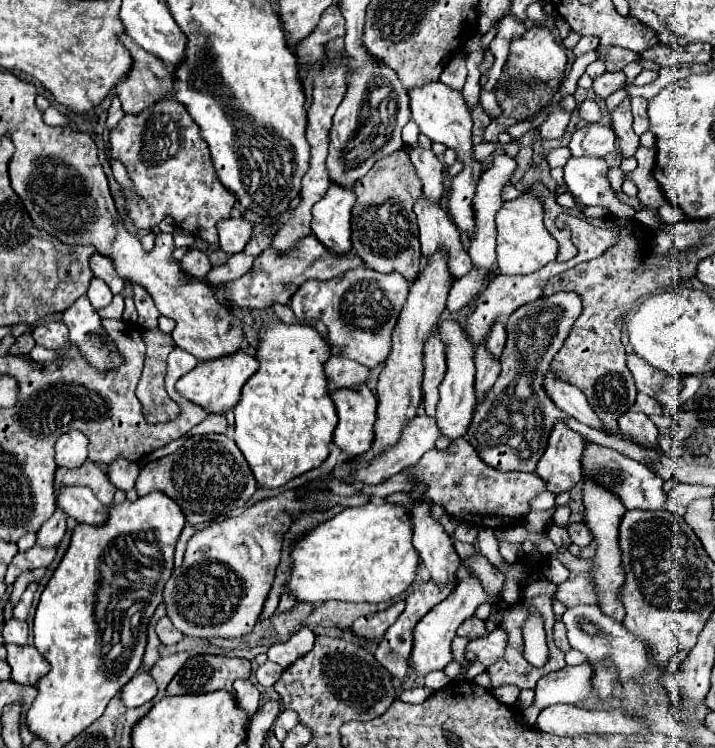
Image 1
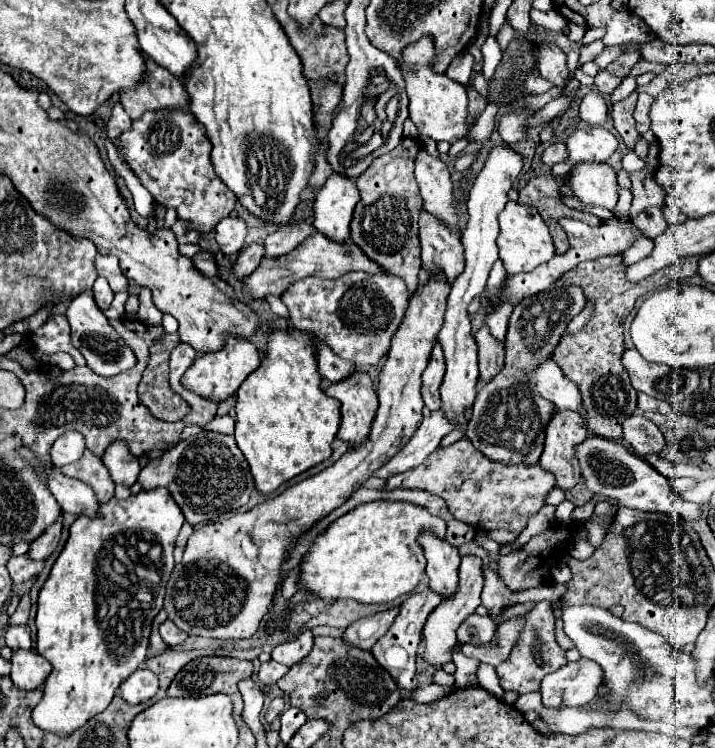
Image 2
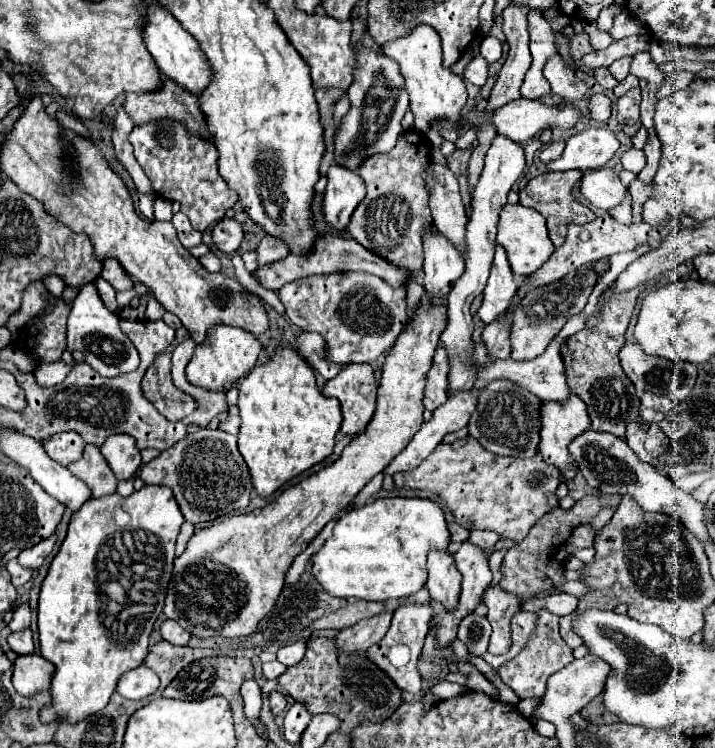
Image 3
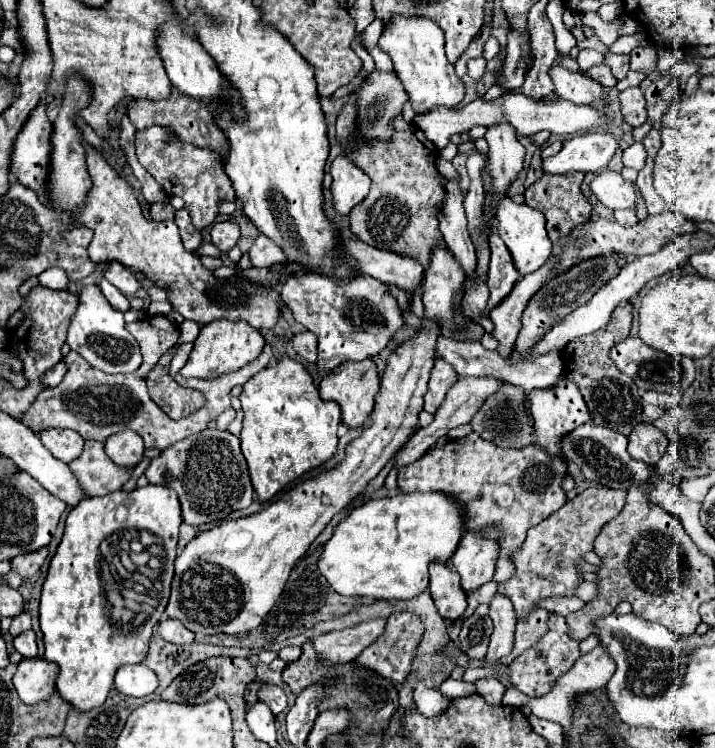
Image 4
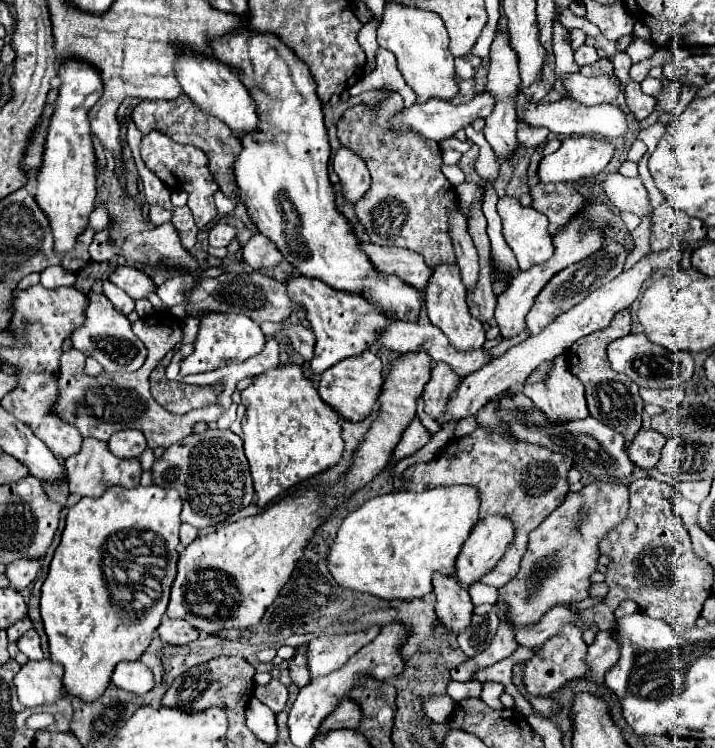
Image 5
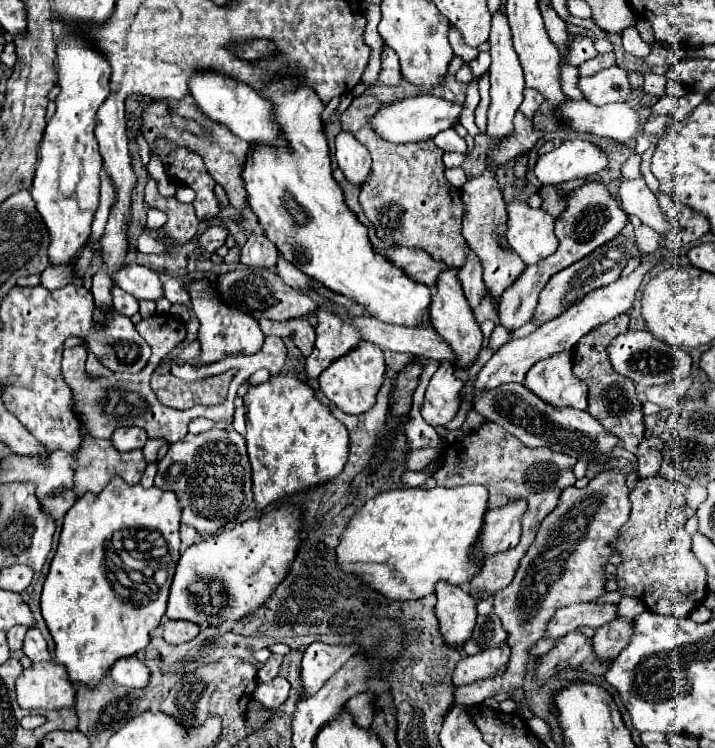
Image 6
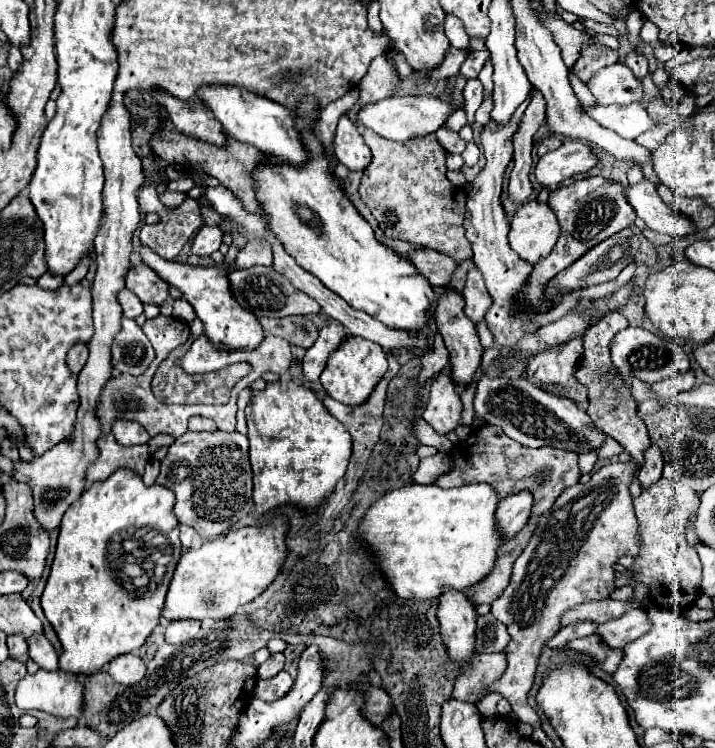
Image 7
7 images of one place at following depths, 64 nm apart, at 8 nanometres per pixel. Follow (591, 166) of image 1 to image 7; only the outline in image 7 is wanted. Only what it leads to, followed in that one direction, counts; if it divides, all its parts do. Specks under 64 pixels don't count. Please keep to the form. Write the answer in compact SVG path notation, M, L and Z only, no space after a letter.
M642 180L636 186L628 186L624 190L624 194L626 194L628 204L636 212L636 216L642 218L650 230L670 234L670 236L688 234L688 224L692 224L692 222L668 212L668 208L664 208L664 202L660 200L652 182Z

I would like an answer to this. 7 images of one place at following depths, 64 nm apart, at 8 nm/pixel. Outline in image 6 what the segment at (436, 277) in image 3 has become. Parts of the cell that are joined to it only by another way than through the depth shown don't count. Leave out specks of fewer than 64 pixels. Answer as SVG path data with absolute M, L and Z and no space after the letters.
M446 268L446 270L440 272L440 276L436 280L436 292L432 294L432 302L430 302L430 320L432 320L432 326L436 328L436 332L454 350L454 354L458 356L458 362L462 366L476 360L476 356L482 348L484 336L482 336L482 330L480 330L480 326L478 326L478 322L472 314L472 308L470 308L468 300L464 298L456 268Z

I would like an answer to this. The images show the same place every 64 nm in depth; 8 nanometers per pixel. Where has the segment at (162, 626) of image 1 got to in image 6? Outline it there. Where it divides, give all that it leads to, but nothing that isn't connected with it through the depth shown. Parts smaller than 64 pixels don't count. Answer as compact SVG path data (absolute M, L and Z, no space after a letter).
M166 620L164 622L164 640L168 644L184 644L198 636L200 628L188 620Z

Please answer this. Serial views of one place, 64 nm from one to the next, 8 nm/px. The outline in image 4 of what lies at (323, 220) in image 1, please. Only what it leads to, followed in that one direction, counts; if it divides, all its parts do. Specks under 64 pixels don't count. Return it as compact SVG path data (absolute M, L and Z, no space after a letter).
M338 156L330 166L332 176L332 204L334 210L342 216L348 216L350 210L368 196L370 180L348 160L346 156Z

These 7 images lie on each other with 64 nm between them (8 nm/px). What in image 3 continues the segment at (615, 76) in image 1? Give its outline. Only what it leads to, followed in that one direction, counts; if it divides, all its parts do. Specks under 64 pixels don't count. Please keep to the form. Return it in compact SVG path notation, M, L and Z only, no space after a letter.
M596 68L594 78L596 78L596 82L598 82L604 90L612 90L612 88L618 84L618 82L616 82L616 78L610 74L610 70L608 70L608 68Z

